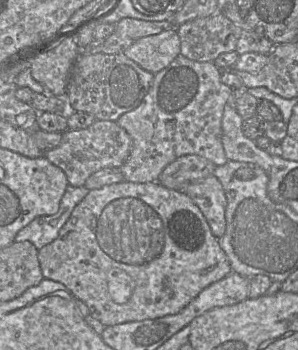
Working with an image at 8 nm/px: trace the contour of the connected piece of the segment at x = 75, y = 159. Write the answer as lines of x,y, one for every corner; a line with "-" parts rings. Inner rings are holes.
95,120
87,128
67,129
62,133
61,143
47,151
44,157
65,173
69,185
80,187
85,185
92,174
101,169
120,168
129,157
131,150
131,137
117,122

